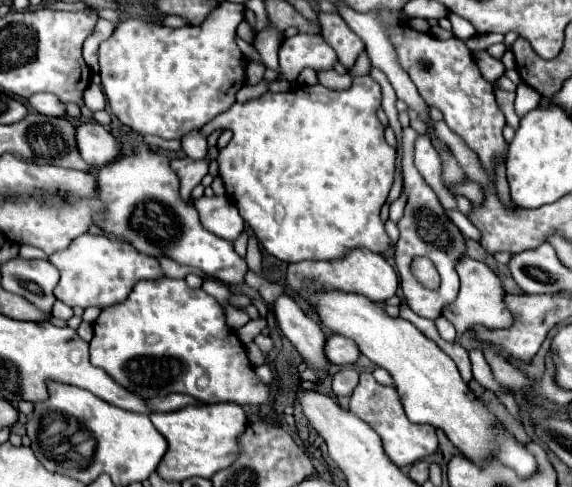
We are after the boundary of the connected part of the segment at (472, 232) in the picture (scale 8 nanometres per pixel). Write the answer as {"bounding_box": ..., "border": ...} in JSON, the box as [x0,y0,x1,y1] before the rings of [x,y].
{"bounding_box":[446,210,480,240],"border":[[[446,210],[446,214],[448,214],[448,218],[460,228],[460,232],[464,234],[464,236],[468,236],[468,238],[474,238],[474,240],[480,240],[480,232],[478,232],[478,228],[462,214],[462,212],[458,212],[458,210]]]}

